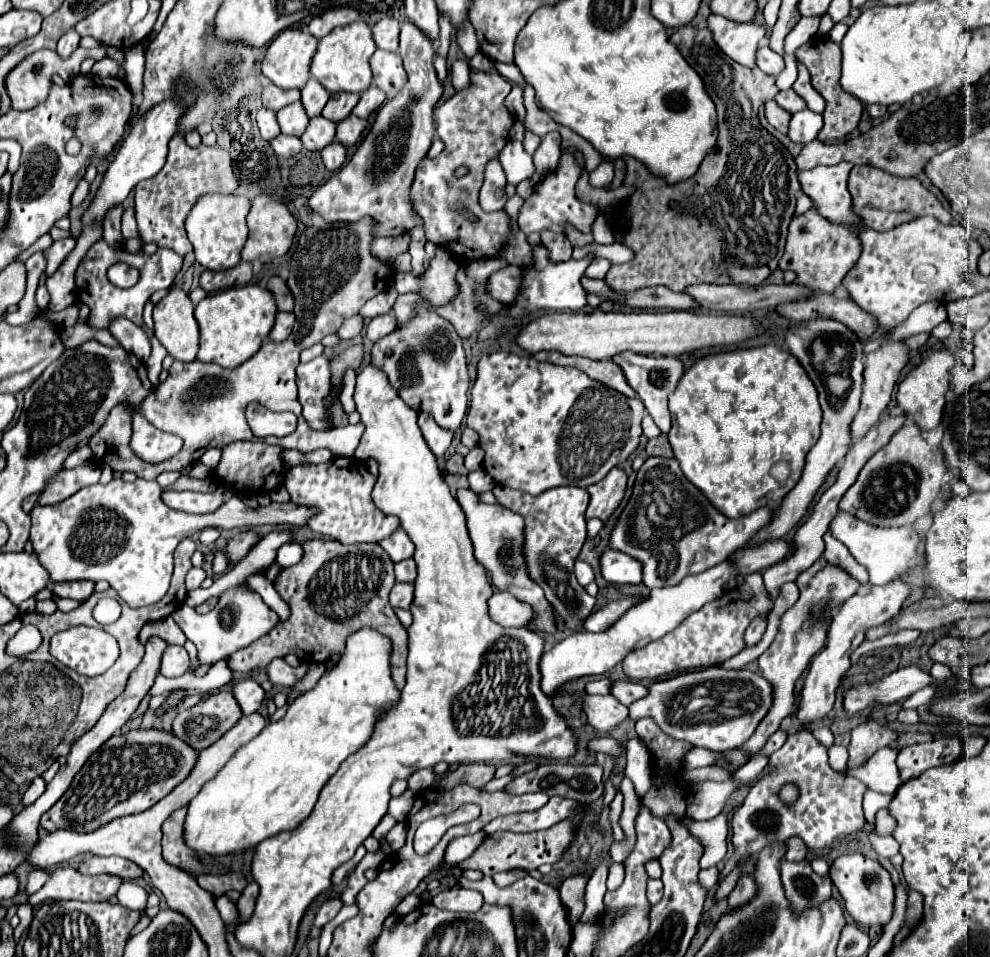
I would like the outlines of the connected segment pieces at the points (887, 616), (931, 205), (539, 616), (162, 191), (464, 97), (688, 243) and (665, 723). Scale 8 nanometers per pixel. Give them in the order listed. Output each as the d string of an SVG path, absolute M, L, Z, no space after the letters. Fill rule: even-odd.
M888 583L886 587L872 587L872 591L868 595L854 595L854 597L846 599L834 611L832 623L828 629L828 643L818 655L814 655L810 669L808 669L808 677L804 681L804 689L802 689L802 697L800 697L802 707L798 711L798 719L802 721L804 727L816 719L826 717L826 713L832 711L840 679L850 669L850 653L864 641L866 631L870 627L878 627L878 625L890 621L894 615L898 615L900 607L908 595L910 595L910 587L906 587L906 583Z
M856 165L850 171L848 191L852 195L852 211L856 211L862 227L868 227L874 231L890 231L892 227L900 225L900 223L912 221L916 217L926 217L926 215L930 215L946 225L946 209L914 177L902 179L902 177L894 177L886 171L870 167L870 165Z
M470 489L458 491L458 503L466 515L468 521L468 533L474 547L474 557L482 567L490 573L492 585L500 591L512 593L518 601L524 601L532 605L532 619L526 623L530 631L542 631L542 633L556 633L556 615L552 605L546 601L542 587L528 575L526 559L524 559L524 517L502 507L502 505L488 505L482 503Z
M174 135L170 141L170 153L164 169L152 177L144 179L136 185L136 221L140 239L144 243L156 241L158 247L170 247L178 255L186 255L192 251L192 243L184 231L184 219L198 201L198 197L206 193L222 193L230 195L238 189L238 179L232 171L232 157L226 149L214 147L190 147L182 135Z
M496 71L492 73L470 73L470 85L458 91L454 97L444 101L436 109L436 125L438 137L446 143L444 151L430 159L424 157L418 165L416 179L412 185L412 205L416 213L422 217L424 233L436 245L446 247L452 257L460 263L472 263L481 259L496 259L502 249L508 245L512 227L510 217L503 210L496 213L486 213L478 205L478 191L482 187L482 171L486 163L502 151L508 143L508 129L514 117L504 107L504 99L510 93L512 85ZM460 165L468 165L470 173L466 177L454 177L454 171ZM466 207L470 209L480 221L470 223L462 219L456 209Z
M680 27L672 33L670 43L678 47L682 57L702 77L706 93L716 105L716 149L704 157L694 177L680 181L676 185L666 183L664 177L654 175L638 159L624 157L628 165L628 175L624 183L638 185L638 191L624 203L624 215L620 219L620 225L626 231L624 245L634 249L636 257L630 263L614 265L604 281L616 291L636 291L642 287L664 285L674 293L682 293L686 291L686 287L696 283L760 285L778 267L778 261L784 253L788 223L794 215L796 193L800 191L794 157L758 121L758 107L764 105L764 101L774 99L779 92L776 77L762 73L758 67L742 67L740 63L724 55L714 43L712 33L708 29L698 31L694 27Z
M708 667L652 683L648 697L632 703L628 709L634 719L654 717L662 731L672 739L686 741L708 751L726 751L746 743L764 719L770 709L770 683L746 669L726 671L722 667ZM708 693L714 697L708 697ZM698 695L706 697L694 699Z

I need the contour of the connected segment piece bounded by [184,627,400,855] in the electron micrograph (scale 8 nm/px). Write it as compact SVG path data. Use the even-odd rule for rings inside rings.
M362 627L350 635L342 657L320 677L316 687L298 697L280 721L270 721L252 741L240 747L222 771L190 801L184 823L186 845L198 853L234 855L280 831L292 831L298 827L306 815L312 813L322 787L338 771L342 761L370 741L376 721L400 701L400 689L390 673L390 655L392 641L376 629Z

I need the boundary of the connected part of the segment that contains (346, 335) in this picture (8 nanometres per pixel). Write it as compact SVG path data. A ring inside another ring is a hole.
M354 315L354 317L346 319L340 325L340 331L336 335L338 335L338 339L352 339L352 337L358 337L360 335L360 329L362 329L362 317L360 315Z

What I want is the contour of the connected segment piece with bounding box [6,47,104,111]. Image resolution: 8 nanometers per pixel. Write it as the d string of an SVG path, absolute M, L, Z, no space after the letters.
M78 47L68 59L62 59L58 53L54 53L50 49L40 49L40 51L32 53L32 55L28 55L26 59L22 59L8 73L8 77L6 77L6 89L8 89L8 95L12 99L12 109L16 109L16 111L28 111L28 109L36 107L38 103L46 101L48 91L50 91L50 85L52 85L52 77L54 75L60 75L62 79L74 79L76 77L76 71L72 71L72 67L80 67L80 63L82 63L82 59L86 55L90 55L90 57L94 57L98 61L98 59L104 57L104 49L102 47L96 47L96 49L86 51L86 49Z

